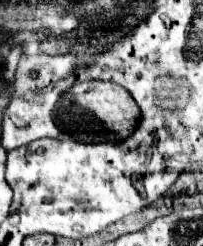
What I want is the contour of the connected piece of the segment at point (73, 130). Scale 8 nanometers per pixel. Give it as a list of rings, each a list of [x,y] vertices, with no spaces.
[[[84,80],[76,82],[62,96],[54,116],[60,130],[70,134],[74,140],[82,140],[82,136],[88,140],[122,140],[134,132],[134,126],[138,126],[140,110],[132,94],[126,92],[126,88],[112,82]]]

